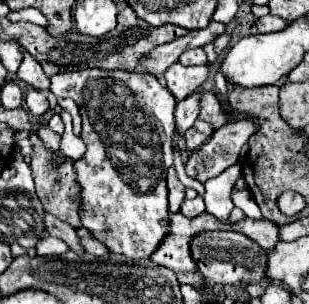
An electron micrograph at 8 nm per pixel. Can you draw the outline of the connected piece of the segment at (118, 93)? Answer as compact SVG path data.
M82 68L54 76L50 92L58 98L72 98L82 116L82 140L86 142L88 150L80 160L74 162L78 182L82 186L82 224L94 234L94 238L104 242L110 252L124 254L132 260L148 258L168 232L166 170L174 162L172 134L176 98L152 74L100 68Z

